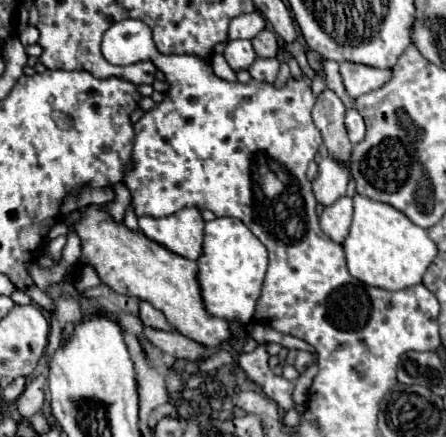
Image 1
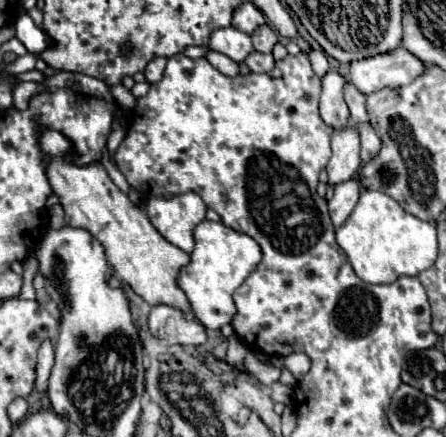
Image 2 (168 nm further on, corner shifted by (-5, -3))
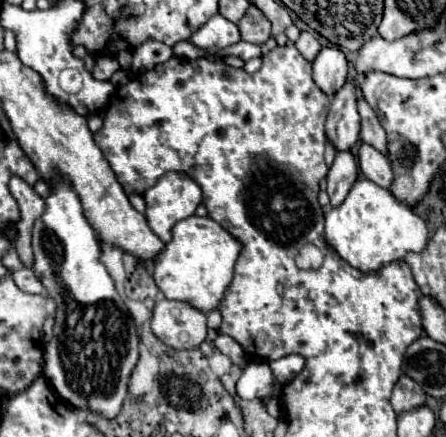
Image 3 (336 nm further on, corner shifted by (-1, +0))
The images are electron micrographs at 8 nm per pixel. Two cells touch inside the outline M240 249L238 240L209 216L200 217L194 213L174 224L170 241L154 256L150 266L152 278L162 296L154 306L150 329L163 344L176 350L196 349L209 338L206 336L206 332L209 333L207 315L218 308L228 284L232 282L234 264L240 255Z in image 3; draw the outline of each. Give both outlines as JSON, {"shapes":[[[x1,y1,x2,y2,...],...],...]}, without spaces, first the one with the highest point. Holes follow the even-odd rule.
{"shapes":[[[194,213,174,224,170,241,152,259,151,275,162,298,188,302,208,315,218,308,228,284,232,282,240,249,238,240,221,224,209,216,200,217]],[[160,297,151,318,151,332,169,348,196,349,209,338,207,314,188,302]]]}

